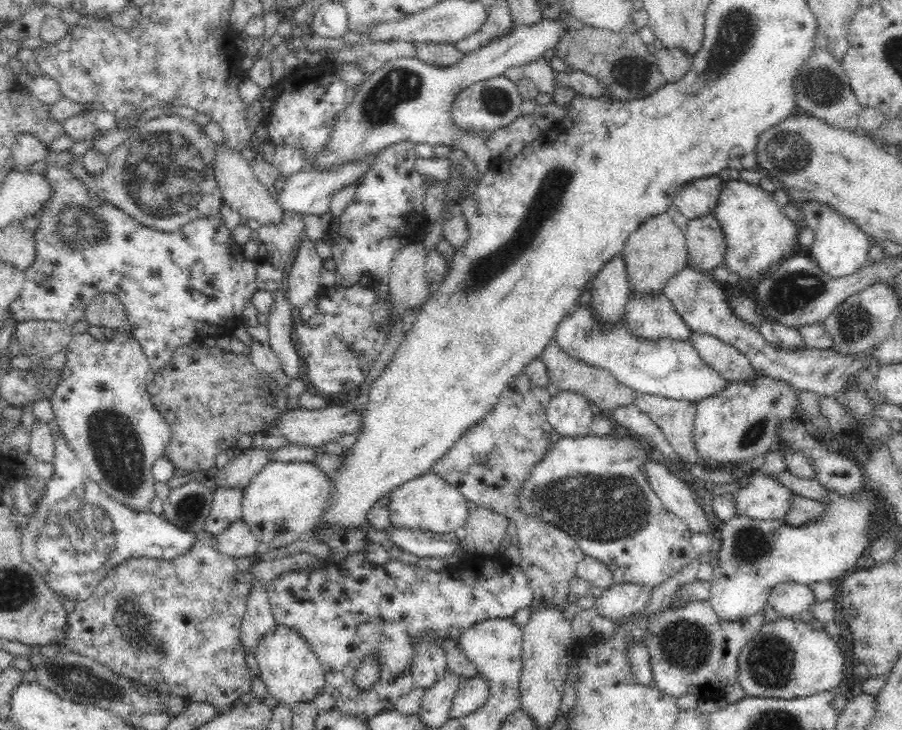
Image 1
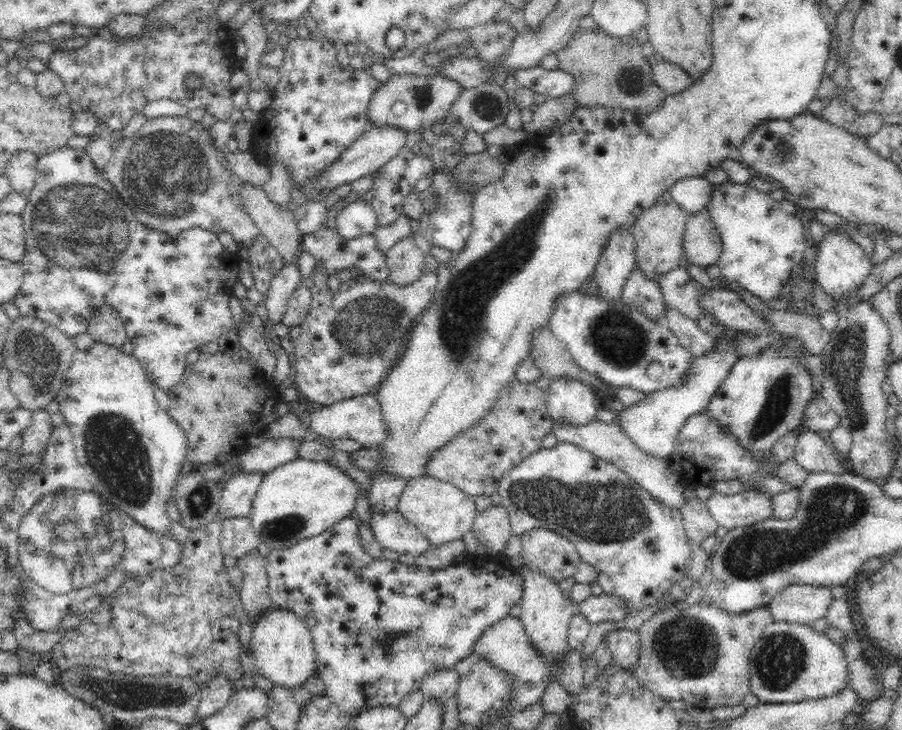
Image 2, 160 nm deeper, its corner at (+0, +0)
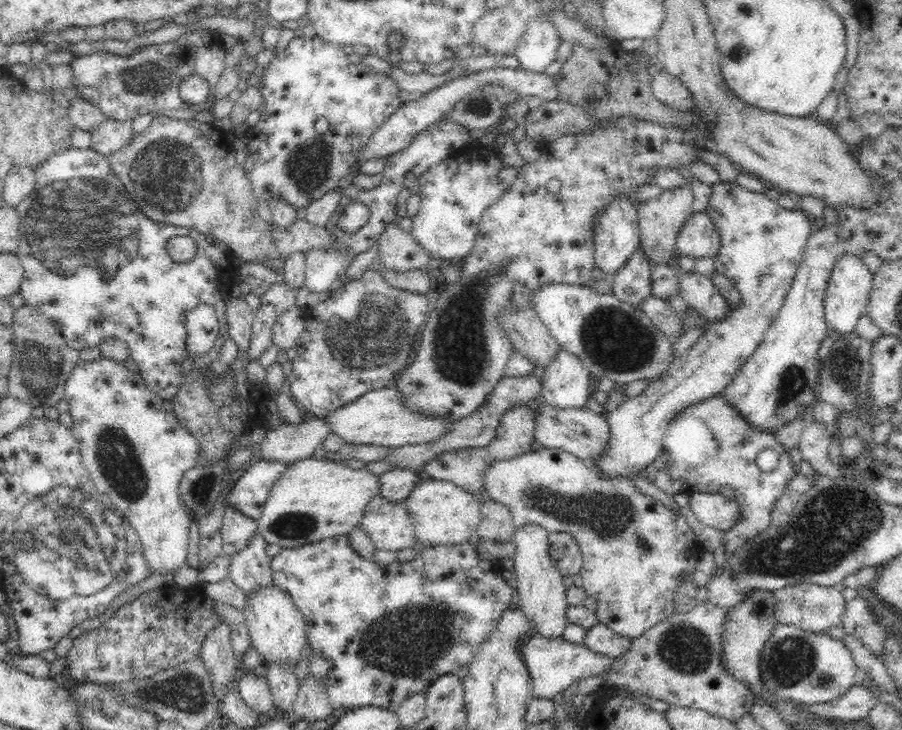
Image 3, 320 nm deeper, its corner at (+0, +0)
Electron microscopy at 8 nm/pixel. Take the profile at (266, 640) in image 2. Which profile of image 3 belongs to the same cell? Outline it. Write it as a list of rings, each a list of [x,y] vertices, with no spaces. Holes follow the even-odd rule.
[[[270,584],[246,594],[242,613],[251,636],[251,645],[259,652],[263,662],[283,662],[295,667],[302,658],[307,633],[303,617],[286,590]]]

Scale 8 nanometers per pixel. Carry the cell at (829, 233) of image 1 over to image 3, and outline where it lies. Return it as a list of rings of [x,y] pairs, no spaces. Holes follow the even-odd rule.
[[[844,255],[839,258],[832,269],[823,300],[825,321],[830,330],[838,332],[840,336],[855,330],[858,320],[865,314],[872,282],[873,275],[868,271],[868,267],[864,265],[863,259],[856,257],[856,255]]]

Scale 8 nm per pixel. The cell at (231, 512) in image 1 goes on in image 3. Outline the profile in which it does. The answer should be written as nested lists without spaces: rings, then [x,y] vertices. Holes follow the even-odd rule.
[[[254,459],[251,466],[236,480],[226,501],[230,507],[257,521],[262,516],[270,490],[290,465],[279,460]]]

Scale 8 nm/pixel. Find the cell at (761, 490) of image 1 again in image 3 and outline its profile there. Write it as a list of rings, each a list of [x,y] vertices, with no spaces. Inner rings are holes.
[[[692,493],[687,506],[702,525],[720,532],[729,530],[740,519],[740,510],[734,498],[720,493]]]

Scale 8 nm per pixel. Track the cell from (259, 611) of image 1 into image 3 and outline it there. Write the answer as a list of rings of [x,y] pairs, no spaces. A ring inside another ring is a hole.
[[[257,532],[246,547],[231,556],[228,578],[244,594],[273,584],[272,558],[266,552],[267,545],[265,538]]]

